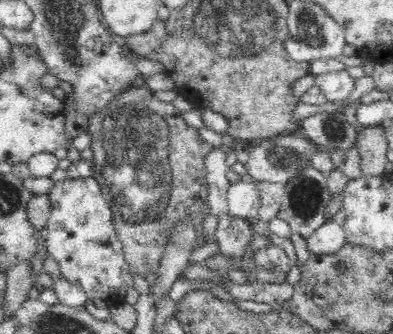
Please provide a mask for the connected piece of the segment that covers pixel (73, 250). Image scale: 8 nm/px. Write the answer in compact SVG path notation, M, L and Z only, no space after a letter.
M94 176L78 179L69 177L62 181L55 181L47 193L50 211L44 232L46 232L48 254L58 262L61 277L74 285L82 286L87 299L99 298L106 301L108 305L112 305L124 299L128 289L133 287L133 278L128 272L123 245L114 225L111 205L108 204L103 192Z

